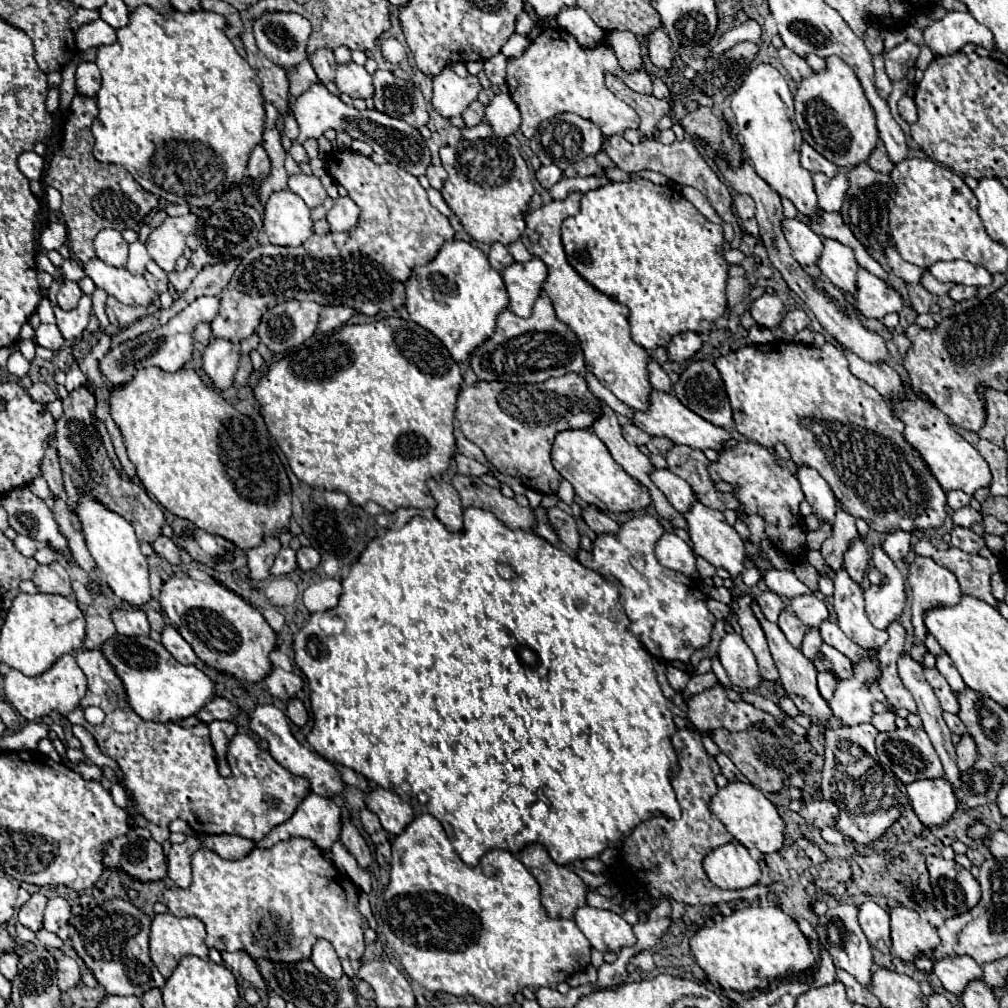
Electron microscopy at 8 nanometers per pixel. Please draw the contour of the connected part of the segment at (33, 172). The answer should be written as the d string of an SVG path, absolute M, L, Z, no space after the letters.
M32 150L18 156L18 168L20 168L20 172L22 172L28 180L40 180L42 166L44 166L44 160L42 160L36 152L32 152Z

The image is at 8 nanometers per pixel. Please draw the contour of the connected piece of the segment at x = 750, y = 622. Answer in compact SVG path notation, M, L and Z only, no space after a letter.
M744 594L738 598L738 624L742 628L740 634L756 656L756 662L760 666L760 676L764 680L778 680L778 670L776 670L772 654L768 650L764 630L762 630L760 622L756 622L756 616L752 614L752 602L754 602L754 598L750 594Z

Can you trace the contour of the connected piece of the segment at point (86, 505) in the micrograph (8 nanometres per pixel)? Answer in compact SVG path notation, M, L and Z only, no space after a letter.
M84 490L80 492L78 506L74 512L78 516L78 522L82 524L82 534L88 544L88 550L90 550L92 558L96 560L98 568L106 576L106 584L114 590L116 596L130 602L132 606L146 604L152 598L148 564L146 564L144 554L140 552L140 544L132 530L132 524L128 520L124 520L120 514L108 510L108 506L104 506L100 500L96 500L96 496L92 492L84 492Z

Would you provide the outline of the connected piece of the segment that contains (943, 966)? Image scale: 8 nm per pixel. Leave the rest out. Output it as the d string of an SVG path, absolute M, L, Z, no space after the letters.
M970 956L942 958L934 964L932 972L940 978L942 986L956 996L960 996L964 992L968 982L982 978L982 968Z

